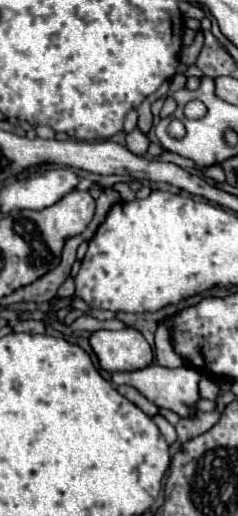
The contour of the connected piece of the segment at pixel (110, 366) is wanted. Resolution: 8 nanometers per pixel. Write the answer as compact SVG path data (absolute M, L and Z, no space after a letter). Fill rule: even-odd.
M136 329L94 331L90 335L90 347L96 353L100 367L110 373L136 371L154 361L150 343Z

